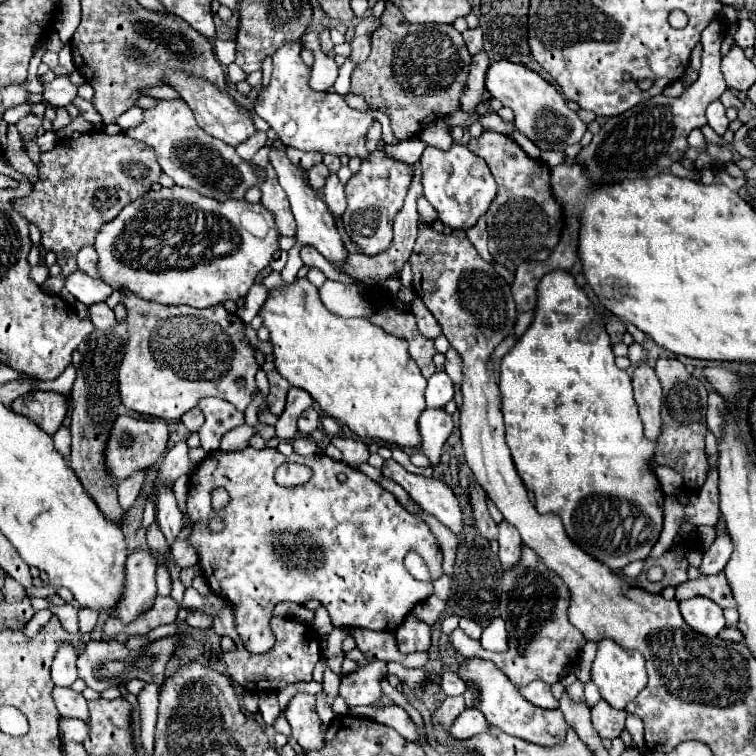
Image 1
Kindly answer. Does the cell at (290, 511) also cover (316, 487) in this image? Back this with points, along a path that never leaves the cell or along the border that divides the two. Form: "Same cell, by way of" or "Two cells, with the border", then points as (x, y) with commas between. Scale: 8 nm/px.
Same cell, by way of (308, 511)

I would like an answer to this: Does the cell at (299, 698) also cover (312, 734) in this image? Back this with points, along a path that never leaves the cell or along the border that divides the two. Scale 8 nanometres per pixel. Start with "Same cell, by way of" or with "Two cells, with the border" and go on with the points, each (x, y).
Same cell, by way of (306, 717)

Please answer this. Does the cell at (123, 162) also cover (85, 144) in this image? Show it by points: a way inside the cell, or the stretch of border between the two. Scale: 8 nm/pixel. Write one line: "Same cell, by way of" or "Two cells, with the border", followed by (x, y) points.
Same cell, by way of (116, 157)

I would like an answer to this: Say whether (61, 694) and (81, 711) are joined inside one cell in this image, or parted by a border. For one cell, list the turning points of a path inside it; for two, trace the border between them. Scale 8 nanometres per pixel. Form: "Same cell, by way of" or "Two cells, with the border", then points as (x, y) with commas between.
Same cell, by way of (71, 703)

